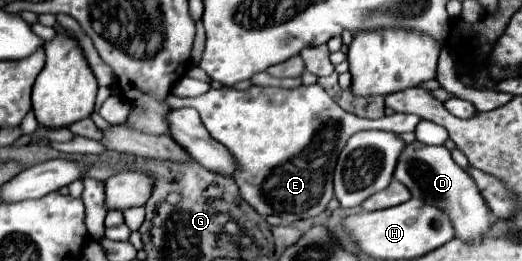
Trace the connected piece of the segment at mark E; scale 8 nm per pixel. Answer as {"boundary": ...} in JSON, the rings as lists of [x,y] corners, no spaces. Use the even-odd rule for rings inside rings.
{"boundary":[[[318,84],[292,90],[262,86],[252,86],[248,90],[210,88],[198,98],[170,94],[168,106],[170,109],[192,106],[198,110],[210,136],[236,156],[238,172],[234,180],[238,182],[242,198],[254,206],[258,214],[276,214],[284,224],[314,218],[326,210],[334,196],[332,176],[338,154],[352,134],[360,130],[414,132],[420,122],[416,114],[392,114],[378,120],[358,118],[344,112]]]}

